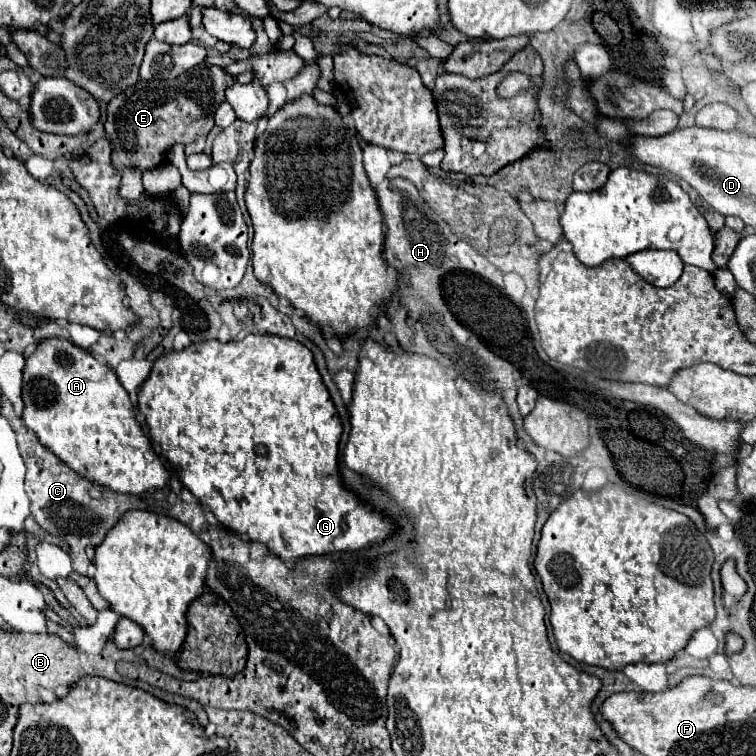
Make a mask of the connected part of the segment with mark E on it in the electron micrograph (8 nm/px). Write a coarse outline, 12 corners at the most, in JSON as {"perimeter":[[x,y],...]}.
{"perimeter":[[204,63],[108,103],[116,169],[214,127],[234,81]]}

